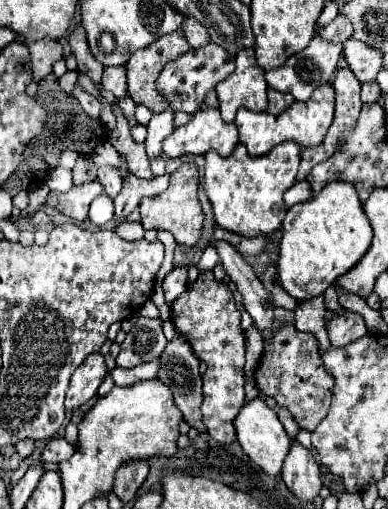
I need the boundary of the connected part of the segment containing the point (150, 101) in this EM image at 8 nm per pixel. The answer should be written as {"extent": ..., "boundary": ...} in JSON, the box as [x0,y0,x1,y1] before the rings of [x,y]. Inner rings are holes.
{"extent":[125,30,191,112],"boundary":[[[175,30],[175,32],[171,32],[171,34],[165,34],[165,36],[161,36],[157,42],[149,44],[147,48],[137,50],[137,52],[129,58],[129,62],[125,64],[125,66],[127,66],[129,94],[131,94],[133,102],[135,102],[135,104],[143,104],[143,106],[151,108],[153,112],[163,112],[163,110],[167,108],[167,104],[165,104],[165,96],[161,96],[161,92],[157,92],[157,86],[155,86],[155,84],[157,84],[157,76],[161,74],[161,68],[163,68],[167,62],[177,60],[177,56],[181,56],[181,54],[185,54],[185,52],[189,52],[189,50],[191,50],[191,46],[189,46],[185,34],[183,34],[181,30]]]}

